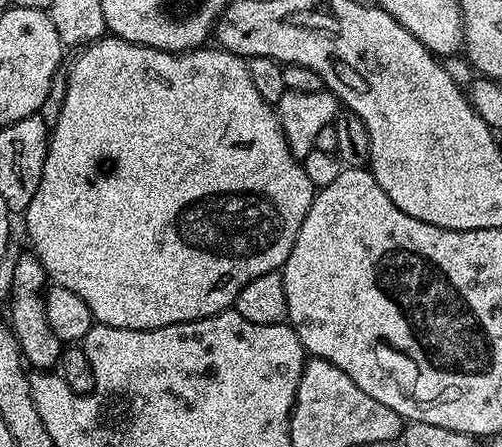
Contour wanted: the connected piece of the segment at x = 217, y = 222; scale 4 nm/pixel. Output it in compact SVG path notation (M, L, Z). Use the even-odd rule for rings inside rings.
M107 35L95 41L93 45L85 46L79 52L82 54L79 55L74 70L69 70L67 94L64 95L63 110L60 111L59 122L56 123L50 134L50 145L46 148L46 158L44 159L44 171L40 175L40 187L36 187L36 195L32 195L32 203L28 203L28 207L24 210L24 217L26 217L26 233L30 236L31 246L29 245L29 248L34 256L40 259L47 278L53 284L68 287L68 291L76 291L76 295L80 295L80 299L84 299L84 303L88 303L88 311L92 311L95 322L99 325L120 327L121 329L159 329L160 327L204 319L217 313L227 312L240 295L240 291L244 291L244 287L248 287L248 283L252 283L252 279L260 279L260 275L279 272L286 264L288 255L296 243L296 235L300 235L304 215L308 215L308 211L312 207L316 192L314 184L310 182L308 175L304 175L301 160L292 155L282 130L282 124L278 121L275 106L271 102L265 101L260 95L260 91L256 91L256 83L252 83L249 64L243 58L236 56L235 53L228 52L227 49L210 48L199 47L181 53L169 53L163 49L153 49L147 45L137 45L131 41Z

